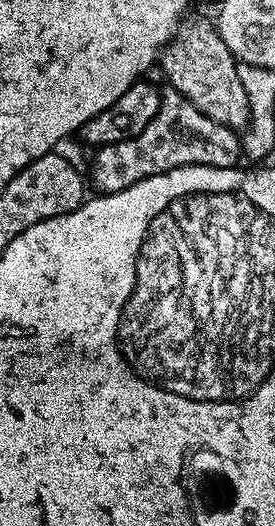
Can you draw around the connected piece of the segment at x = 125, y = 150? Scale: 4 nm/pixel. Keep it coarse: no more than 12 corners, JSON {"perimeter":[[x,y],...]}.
{"perimeter":[[174,88],[131,140],[93,153],[102,194],[189,164],[232,168],[239,133]]}

